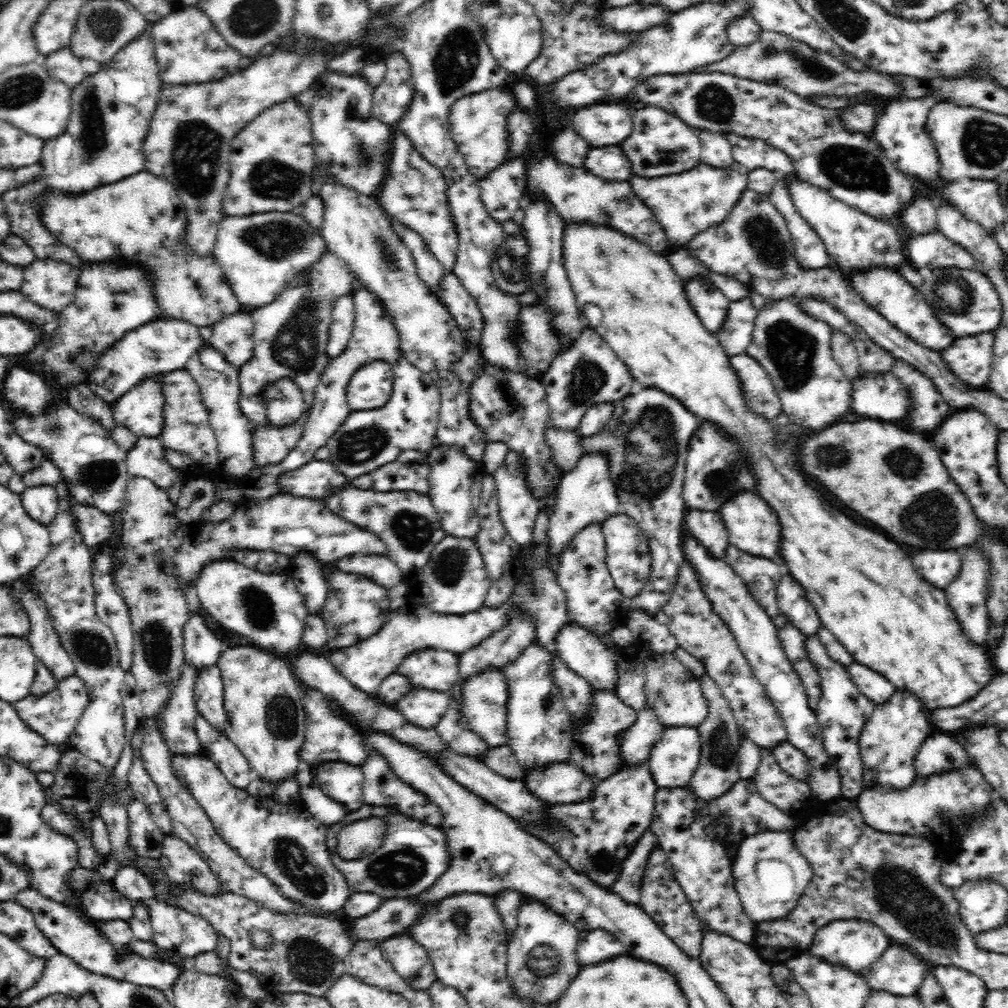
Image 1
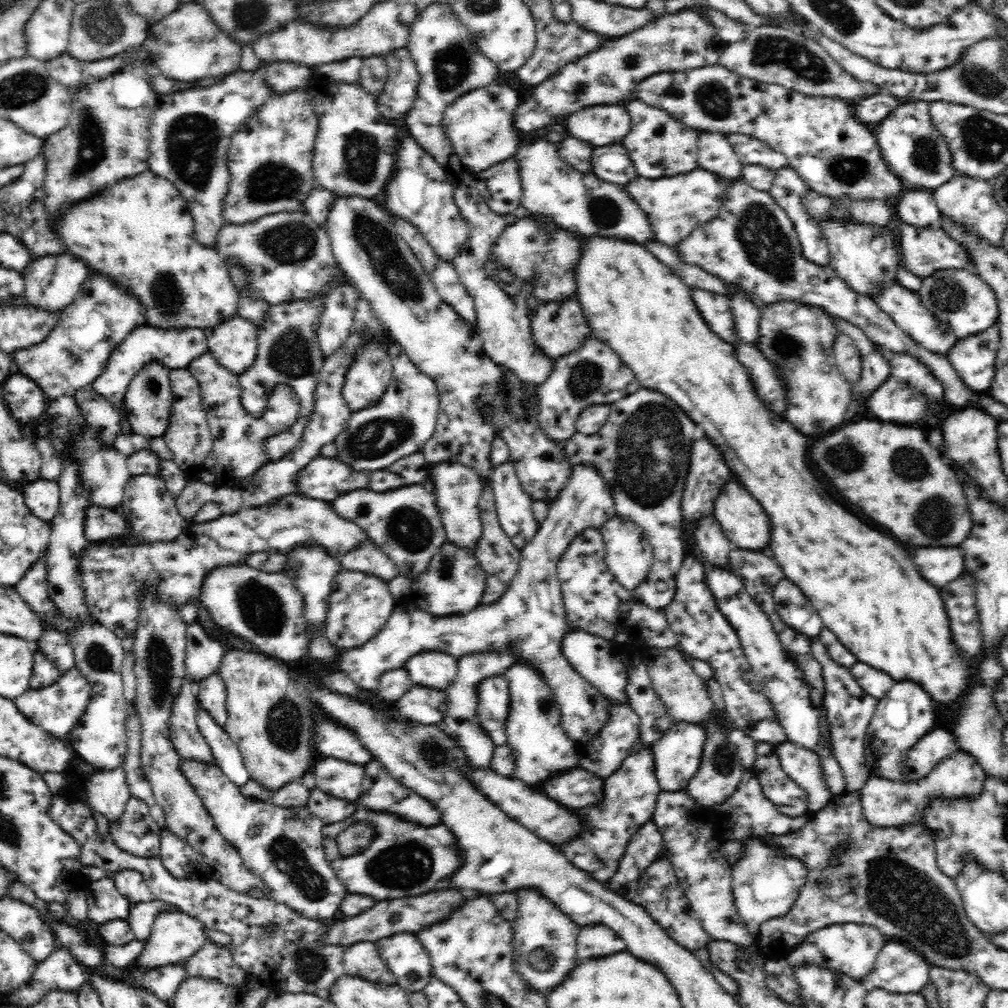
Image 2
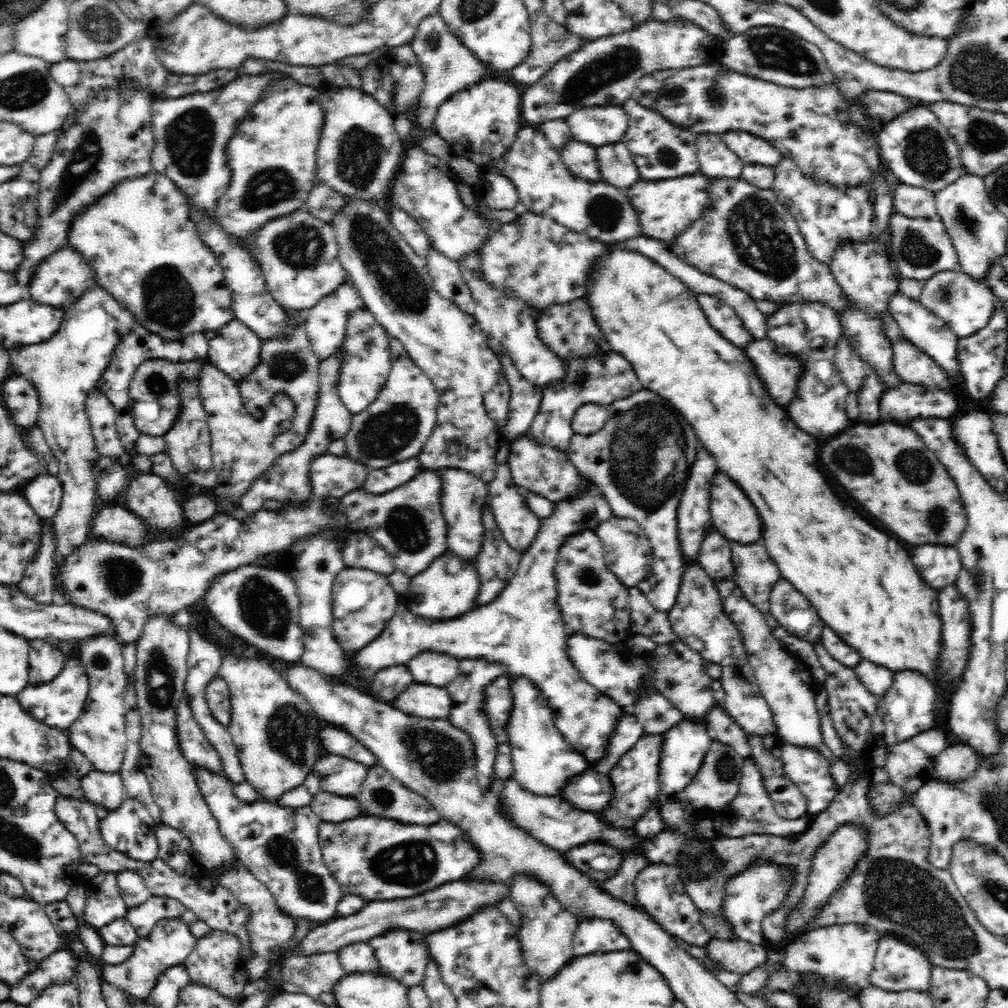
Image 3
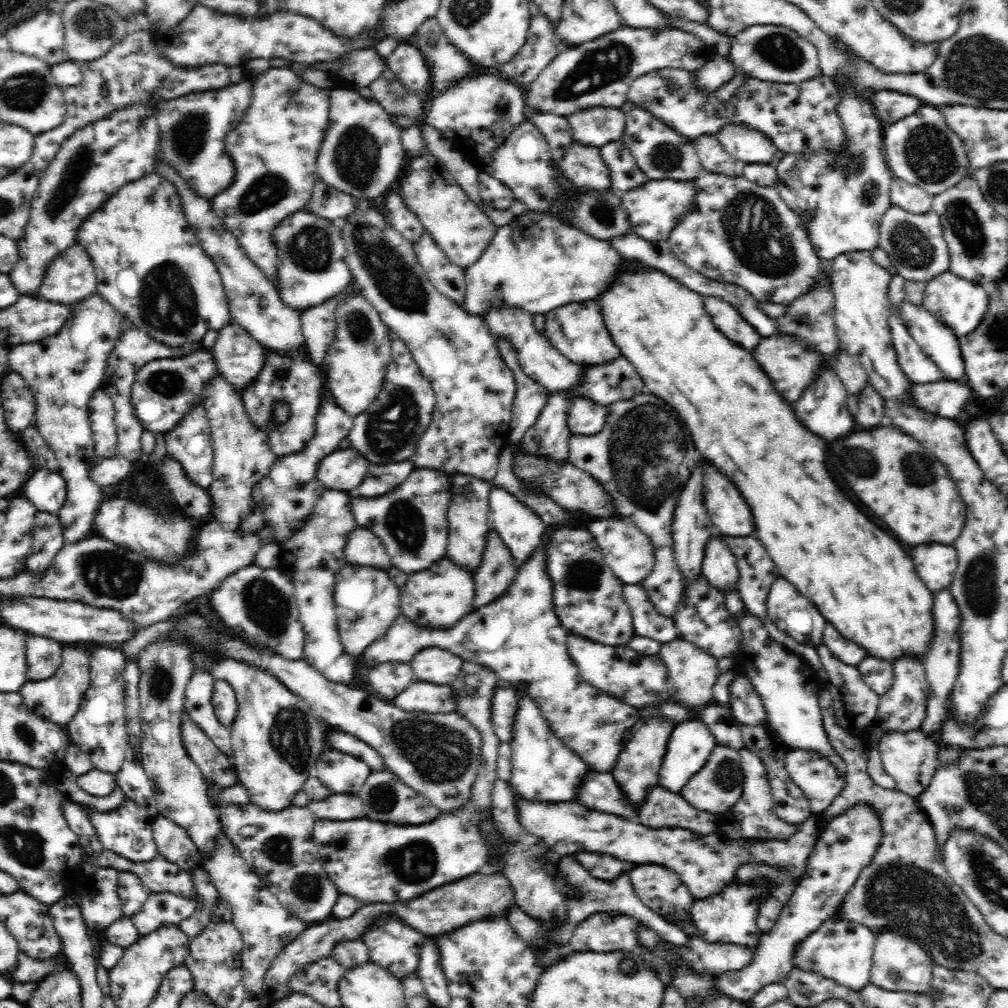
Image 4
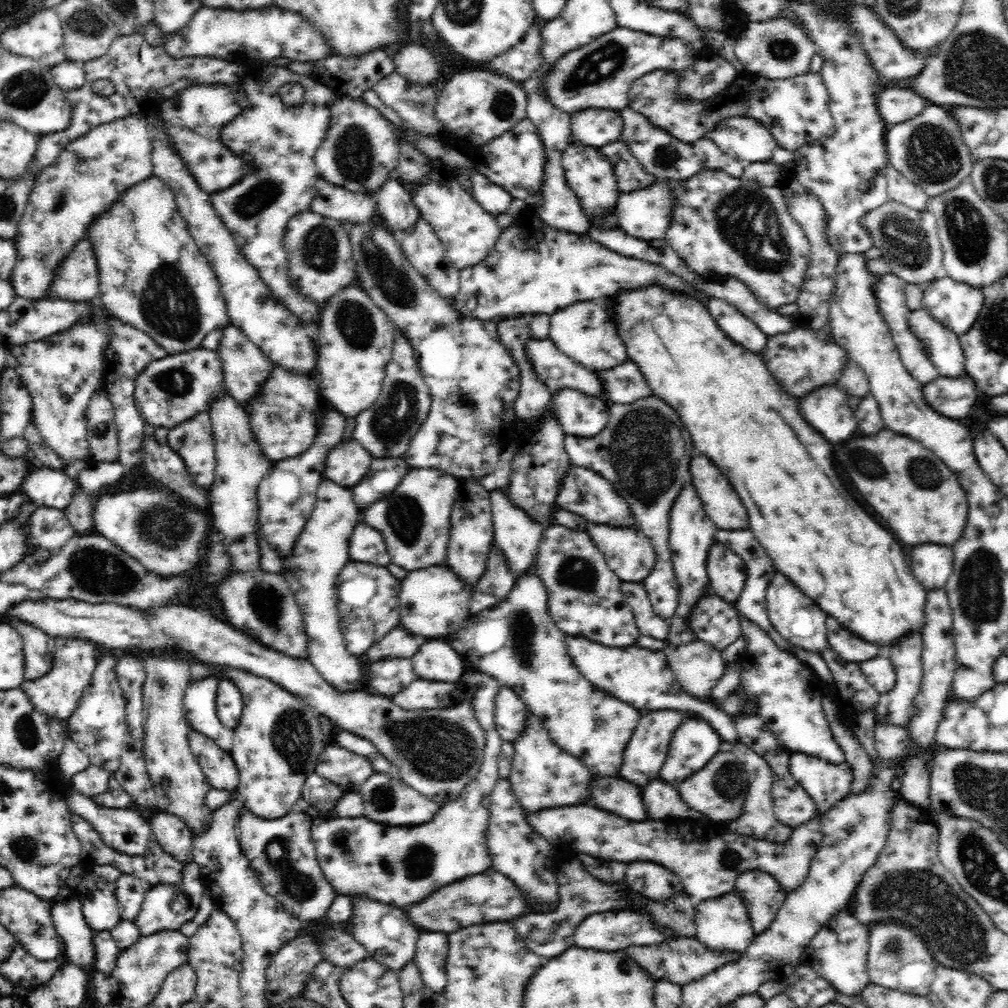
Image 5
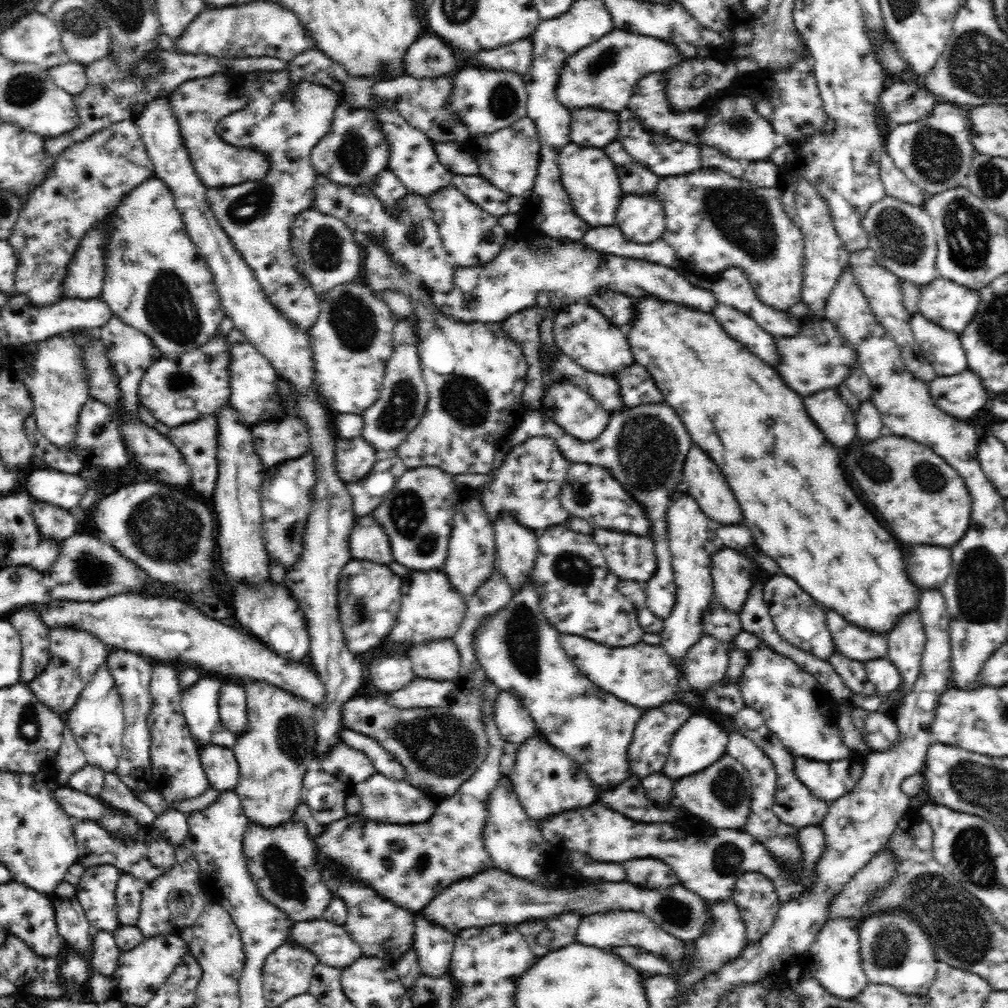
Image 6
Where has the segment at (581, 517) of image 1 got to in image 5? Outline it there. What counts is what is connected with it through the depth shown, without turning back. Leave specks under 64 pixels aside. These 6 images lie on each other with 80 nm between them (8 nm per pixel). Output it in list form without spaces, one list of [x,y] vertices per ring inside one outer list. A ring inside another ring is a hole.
[[[535,565],[530,566],[522,576],[519,576],[508,592],[508,596],[492,608],[486,608],[474,616],[466,618],[452,633],[442,638],[429,638],[410,634],[400,623],[388,634],[385,634],[366,652],[366,656],[376,662],[384,658],[411,659],[420,650],[422,644],[434,639],[448,642],[455,652],[469,666],[484,672],[498,681],[500,685],[508,686],[525,702],[528,710],[532,711],[548,730],[553,741],[579,758],[594,777],[619,777],[618,770],[622,766],[624,749],[630,740],[634,729],[641,720],[643,711],[629,706],[619,698],[595,688],[579,671],[566,647],[566,634],[562,632],[556,621],[549,613],[549,592],[541,576],[535,571]]]

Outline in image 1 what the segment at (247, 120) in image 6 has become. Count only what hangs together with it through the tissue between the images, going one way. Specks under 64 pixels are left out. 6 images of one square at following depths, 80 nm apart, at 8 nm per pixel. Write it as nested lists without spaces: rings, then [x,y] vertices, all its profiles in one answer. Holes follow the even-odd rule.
[[[294,99],[263,110],[231,140],[228,159],[232,170],[223,201],[223,212],[226,215],[247,218],[250,214],[266,212],[297,212],[315,194],[312,180],[316,163],[310,119]]]

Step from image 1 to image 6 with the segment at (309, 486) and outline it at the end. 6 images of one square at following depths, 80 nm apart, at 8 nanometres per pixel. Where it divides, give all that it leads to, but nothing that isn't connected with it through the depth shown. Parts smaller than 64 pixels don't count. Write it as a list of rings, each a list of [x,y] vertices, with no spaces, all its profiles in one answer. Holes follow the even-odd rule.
[[[361,437],[339,439],[334,449],[334,469],[340,481],[348,484],[364,478],[376,462],[376,449]]]

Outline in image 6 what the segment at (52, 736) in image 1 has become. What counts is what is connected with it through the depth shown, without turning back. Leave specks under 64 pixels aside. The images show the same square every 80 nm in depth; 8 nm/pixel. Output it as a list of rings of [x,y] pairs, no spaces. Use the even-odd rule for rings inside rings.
[[[50,629],[50,664],[46,670],[27,687],[36,695],[36,699],[55,714],[65,717],[79,699],[82,690],[90,684],[100,665],[107,662],[108,656],[114,649],[99,642],[94,635],[80,629]]]

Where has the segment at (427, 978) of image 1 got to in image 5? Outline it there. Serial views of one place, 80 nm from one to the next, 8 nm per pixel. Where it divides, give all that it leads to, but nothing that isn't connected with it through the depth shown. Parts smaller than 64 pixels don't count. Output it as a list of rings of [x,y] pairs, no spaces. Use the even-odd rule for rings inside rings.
[[[353,897],[351,920],[351,934],[366,949],[368,959],[381,962],[394,972],[414,963],[420,930],[409,922],[402,909],[366,897]]]

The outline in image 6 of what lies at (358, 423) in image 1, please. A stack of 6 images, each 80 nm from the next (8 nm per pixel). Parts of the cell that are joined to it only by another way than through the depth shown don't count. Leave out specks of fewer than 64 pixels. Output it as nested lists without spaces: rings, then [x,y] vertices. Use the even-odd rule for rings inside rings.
[[[412,321],[396,322],[391,339],[393,353],[387,362],[380,398],[360,414],[364,419],[360,437],[376,449],[376,452],[397,452],[397,449],[406,442],[408,434],[420,424],[429,399],[416,347],[418,337],[414,333]]]

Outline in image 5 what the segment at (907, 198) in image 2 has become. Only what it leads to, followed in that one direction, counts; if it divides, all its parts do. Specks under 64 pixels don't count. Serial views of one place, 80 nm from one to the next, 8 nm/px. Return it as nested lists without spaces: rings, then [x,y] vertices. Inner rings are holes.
[[[890,165],[886,167],[886,179],[888,179],[888,195],[891,201],[904,204],[918,212],[927,211],[926,206],[930,197],[920,185],[909,183]]]

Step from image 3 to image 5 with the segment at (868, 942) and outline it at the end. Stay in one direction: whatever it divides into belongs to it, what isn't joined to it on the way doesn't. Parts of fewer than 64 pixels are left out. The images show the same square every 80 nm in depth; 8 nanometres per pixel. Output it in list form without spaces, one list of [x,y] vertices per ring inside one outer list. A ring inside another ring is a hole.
[[[846,909],[842,910],[814,934],[814,938],[808,942],[798,962],[814,969],[842,994],[859,995],[861,990],[870,984],[867,971],[869,928],[870,926],[857,922],[857,918]]]

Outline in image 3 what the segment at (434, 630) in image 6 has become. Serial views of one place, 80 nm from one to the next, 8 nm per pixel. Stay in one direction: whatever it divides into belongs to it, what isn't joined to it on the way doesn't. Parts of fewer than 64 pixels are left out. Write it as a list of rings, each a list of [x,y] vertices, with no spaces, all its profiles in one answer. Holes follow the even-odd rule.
[[[444,551],[444,554],[434,559],[430,566],[420,574],[411,578],[406,606],[422,618],[432,620],[450,620],[474,610],[481,582],[474,561],[460,558],[457,554]]]

